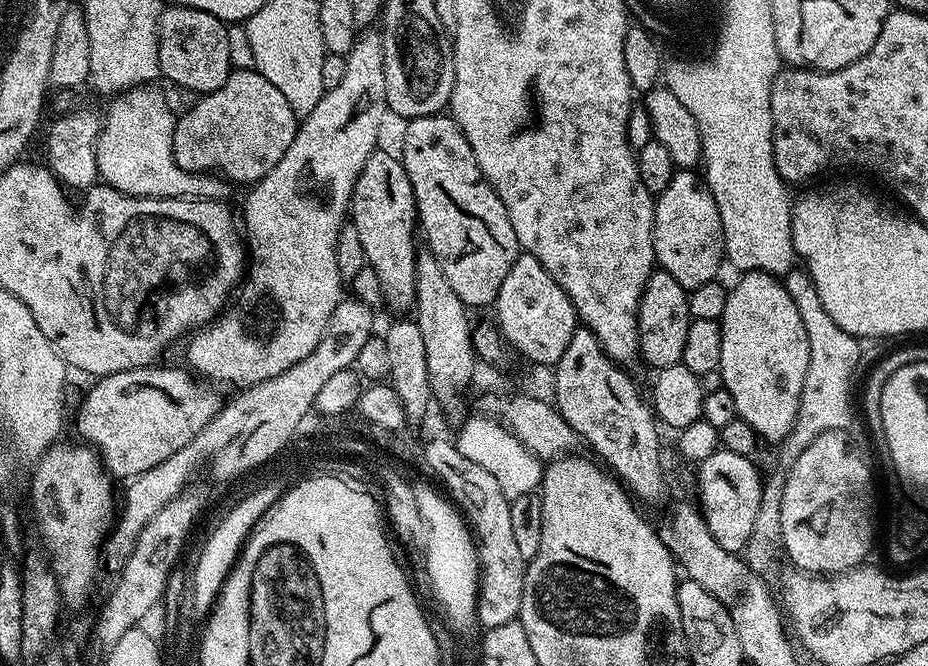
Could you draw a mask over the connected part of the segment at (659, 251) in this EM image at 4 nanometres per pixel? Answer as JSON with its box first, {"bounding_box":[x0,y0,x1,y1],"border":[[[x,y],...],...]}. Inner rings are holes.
{"bounding_box":[652,170,726,290],"border":[[[678,170],[655,201],[652,241],[657,265],[686,290],[717,279],[720,267],[726,264],[722,218],[703,175],[696,170]]]}

